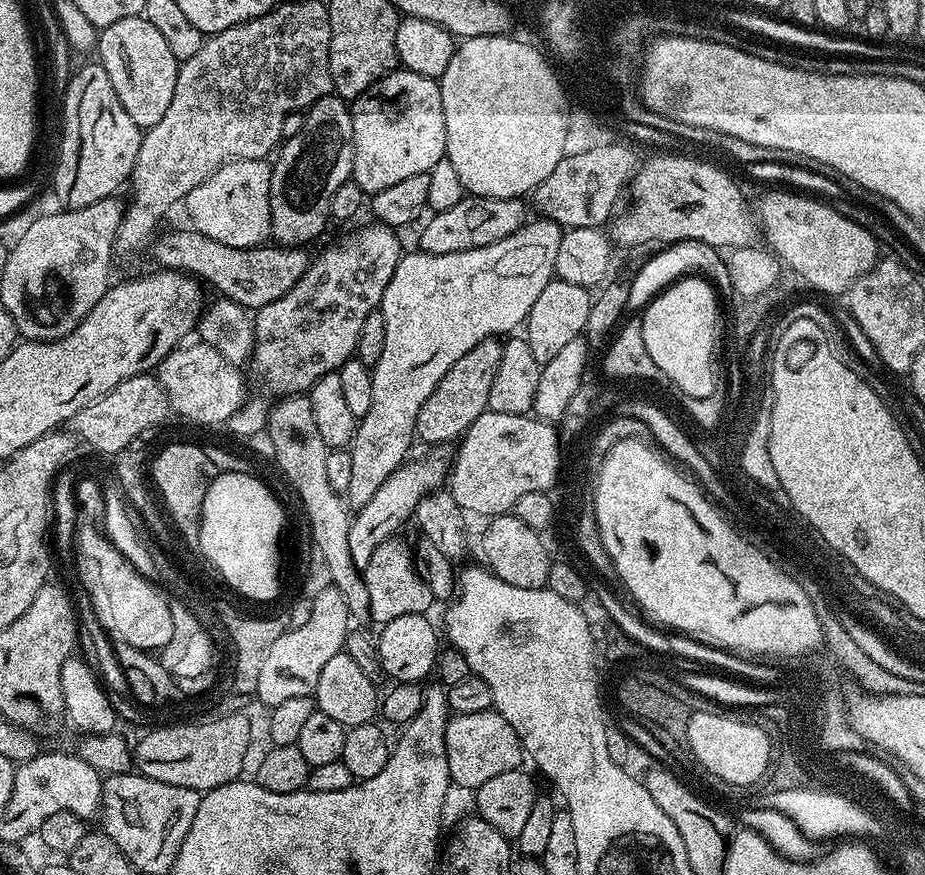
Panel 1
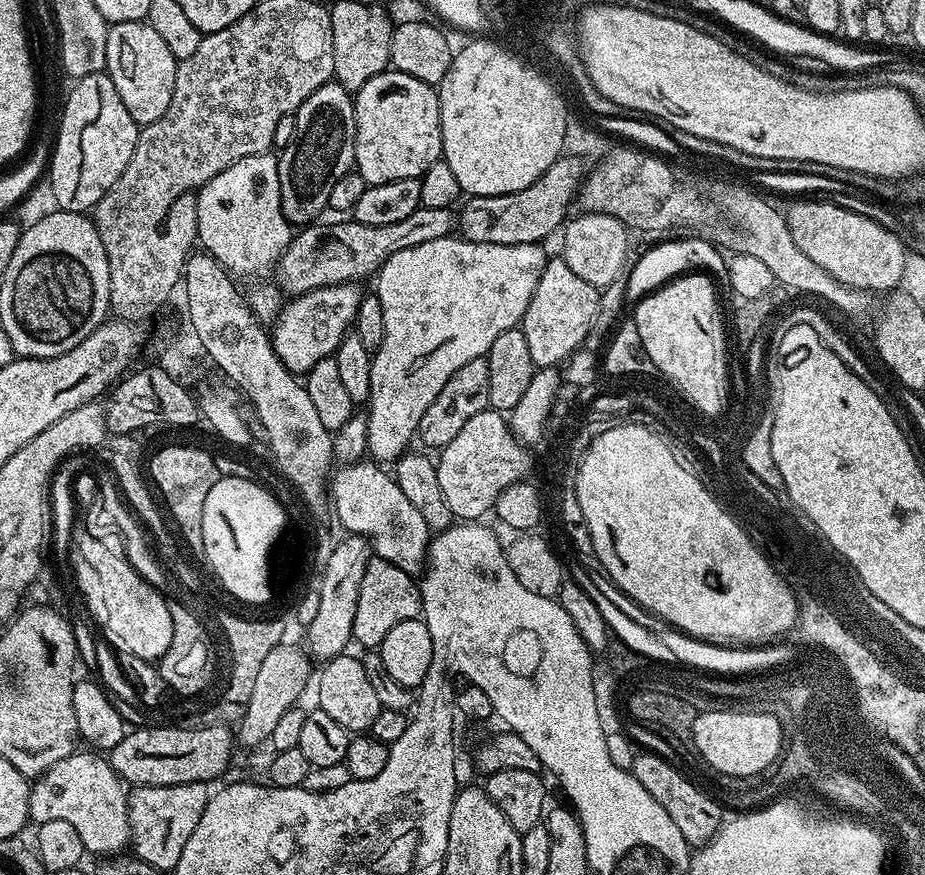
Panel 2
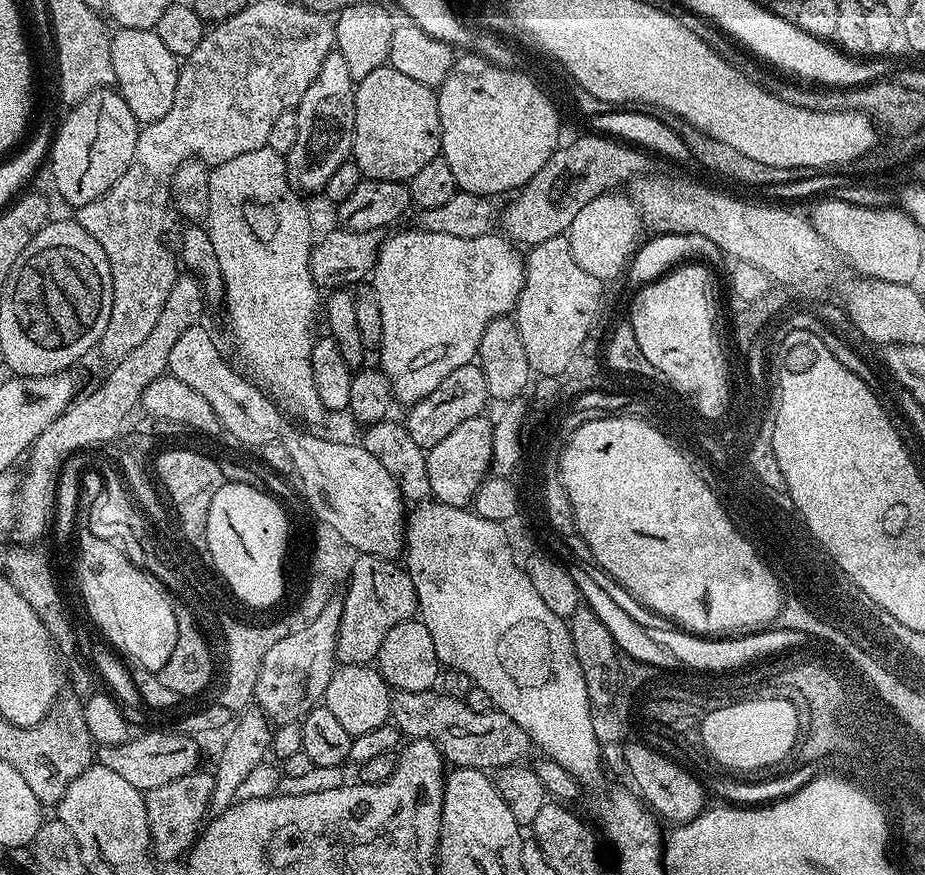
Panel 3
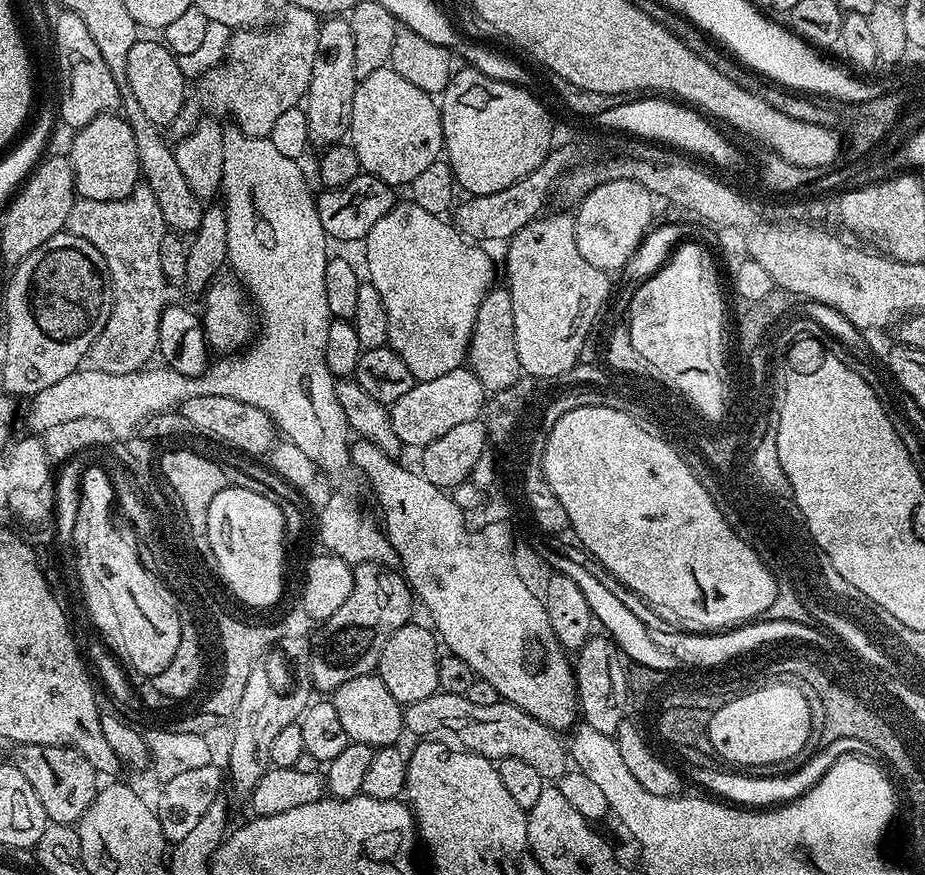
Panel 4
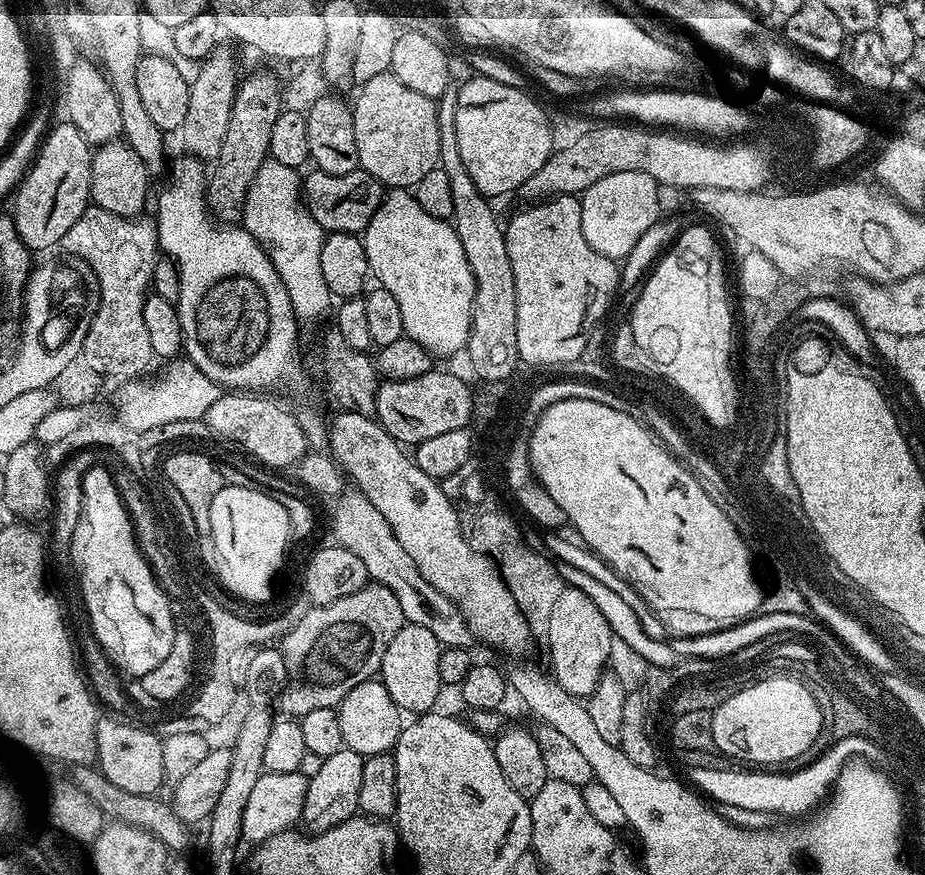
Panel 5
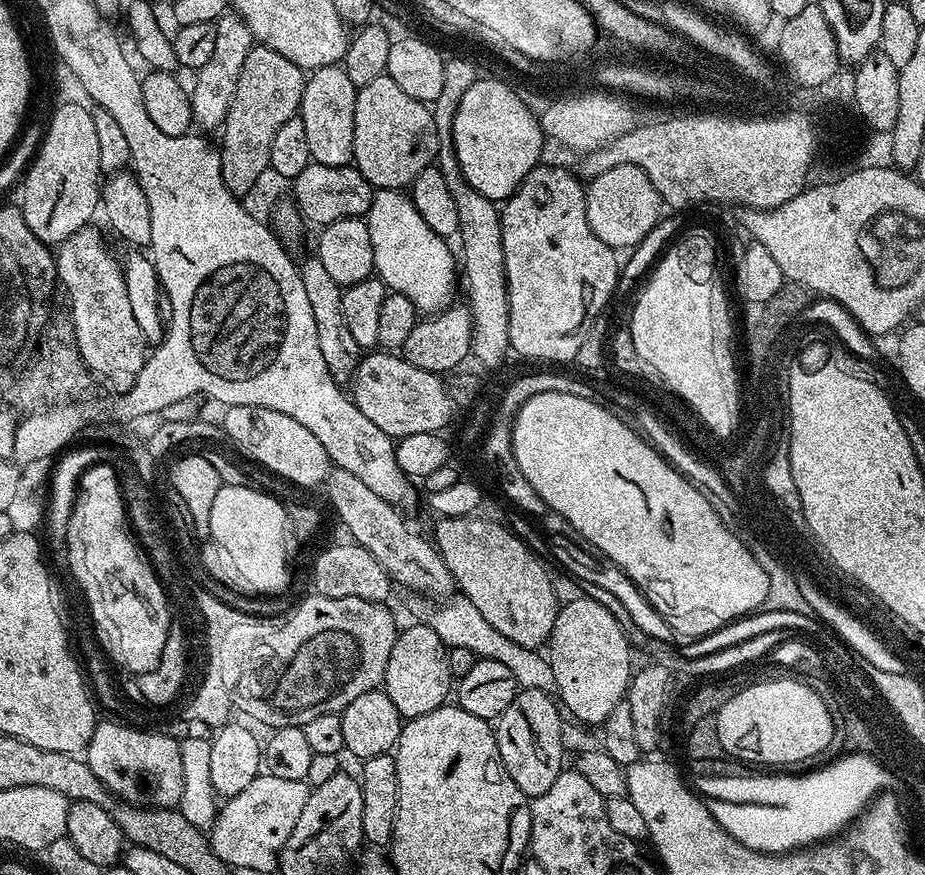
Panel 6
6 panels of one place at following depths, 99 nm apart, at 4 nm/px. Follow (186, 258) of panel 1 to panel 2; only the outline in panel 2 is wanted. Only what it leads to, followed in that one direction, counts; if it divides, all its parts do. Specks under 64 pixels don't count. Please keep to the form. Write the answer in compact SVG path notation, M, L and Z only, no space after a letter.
M420 207L407 218L386 226L366 226L351 218L345 220L345 224L316 222L301 227L293 235L274 269L274 280L281 293L293 298L322 287L360 282L363 276L371 277L379 272L398 250L410 250L410 246L422 246L422 242L451 236L458 228L458 216L452 208L430 210Z

